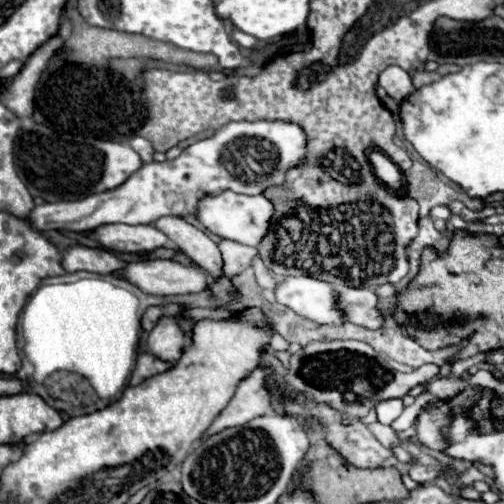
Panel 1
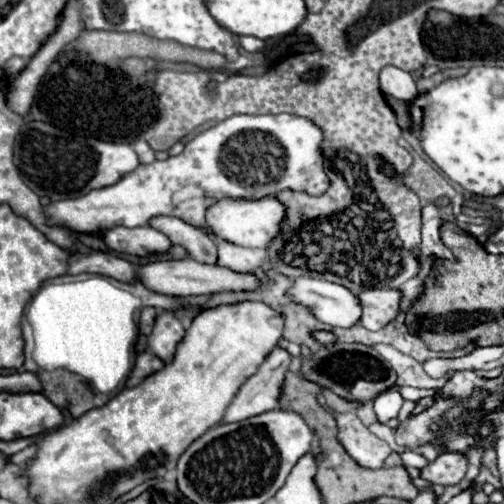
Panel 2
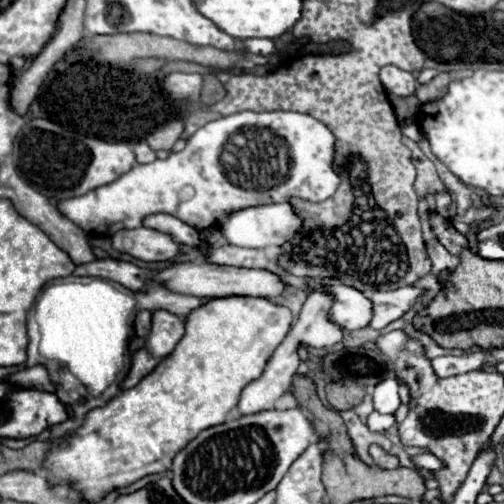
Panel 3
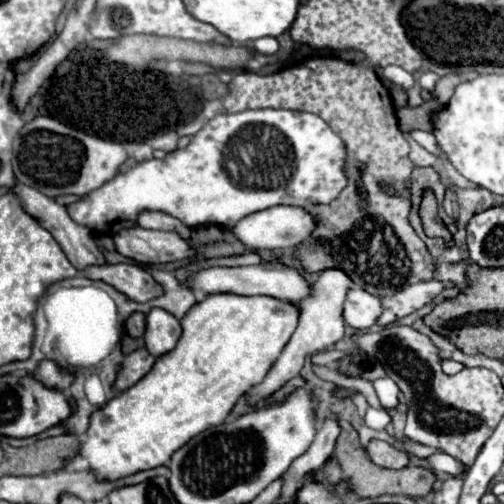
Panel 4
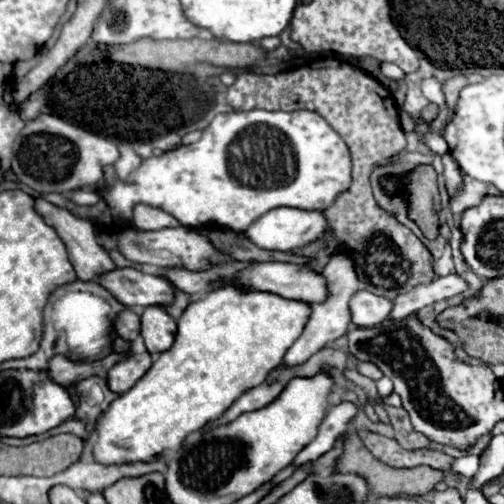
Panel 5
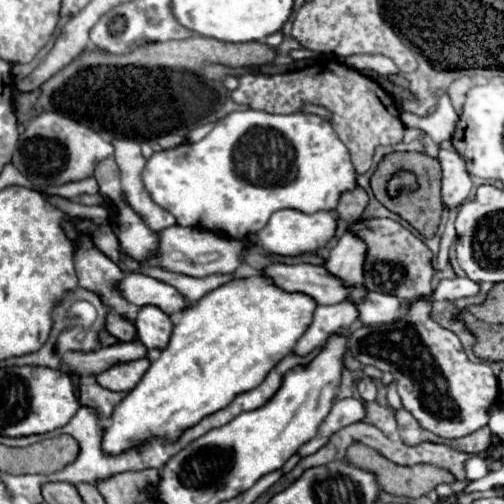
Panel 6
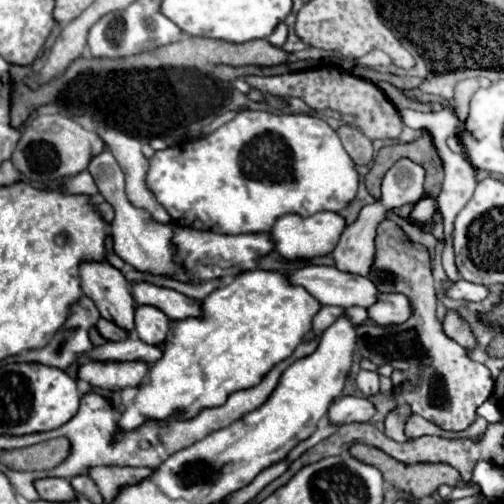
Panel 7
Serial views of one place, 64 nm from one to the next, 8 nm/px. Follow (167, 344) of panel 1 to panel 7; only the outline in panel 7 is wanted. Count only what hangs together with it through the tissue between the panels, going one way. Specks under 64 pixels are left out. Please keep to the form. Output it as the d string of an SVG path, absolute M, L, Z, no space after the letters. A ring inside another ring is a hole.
M136 306L136 320L134 330L138 338L146 344L162 346L166 342L168 330L170 330L170 318L164 316L158 308L152 306Z

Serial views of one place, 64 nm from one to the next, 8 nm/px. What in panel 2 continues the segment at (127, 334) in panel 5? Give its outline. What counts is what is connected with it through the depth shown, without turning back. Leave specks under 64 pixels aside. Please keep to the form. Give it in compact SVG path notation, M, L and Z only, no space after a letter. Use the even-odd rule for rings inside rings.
M144 308L142 316L140 316L140 334L148 336L152 332L154 320L156 320L156 310L154 308Z

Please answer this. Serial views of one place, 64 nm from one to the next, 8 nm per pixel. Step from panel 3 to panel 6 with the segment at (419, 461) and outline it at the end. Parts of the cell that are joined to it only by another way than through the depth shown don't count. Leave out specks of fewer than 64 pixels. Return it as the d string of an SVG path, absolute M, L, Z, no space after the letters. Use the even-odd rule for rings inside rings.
M470 456L464 462L464 470L466 470L468 480L480 480L480 478L484 478L488 474L488 468L484 464L484 458L480 458L480 456Z

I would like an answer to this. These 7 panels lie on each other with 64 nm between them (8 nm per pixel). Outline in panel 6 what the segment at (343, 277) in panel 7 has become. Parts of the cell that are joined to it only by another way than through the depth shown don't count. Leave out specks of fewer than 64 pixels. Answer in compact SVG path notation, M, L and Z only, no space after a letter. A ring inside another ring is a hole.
M270 264L260 270L274 286L284 292L300 292L310 296L316 304L338 304L342 300L358 302L364 298L364 288L346 288L336 276L328 274L324 266L312 264Z

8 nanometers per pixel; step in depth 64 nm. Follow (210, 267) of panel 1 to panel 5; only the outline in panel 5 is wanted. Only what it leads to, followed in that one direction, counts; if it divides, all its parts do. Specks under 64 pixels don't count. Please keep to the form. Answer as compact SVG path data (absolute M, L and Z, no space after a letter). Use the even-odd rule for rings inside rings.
M138 204L134 208L134 226L140 230L162 230L162 228L176 228L180 226L180 222L160 208Z

